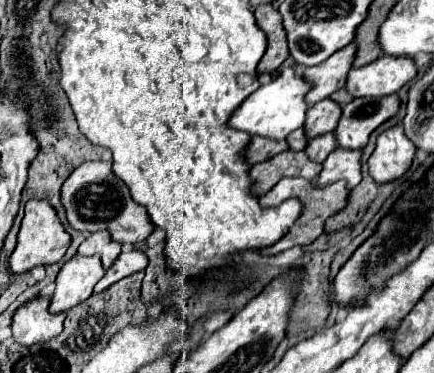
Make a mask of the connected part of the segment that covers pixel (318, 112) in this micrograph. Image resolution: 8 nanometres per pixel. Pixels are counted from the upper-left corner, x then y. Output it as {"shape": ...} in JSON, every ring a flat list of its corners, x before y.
{"shape":[[329,98,313,104,307,110,307,120,305,120,305,126,303,126,305,134,309,138,313,138,313,136,333,132,337,122,339,122,339,116,341,116,341,106,335,104,333,100,329,100]]}

